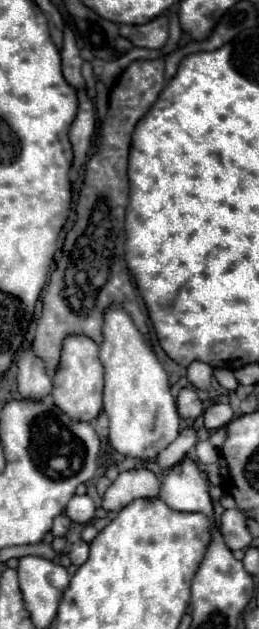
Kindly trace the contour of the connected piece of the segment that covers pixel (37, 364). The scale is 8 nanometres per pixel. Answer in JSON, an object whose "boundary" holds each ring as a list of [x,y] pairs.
{"boundary":[[[33,346],[21,352],[17,366],[17,382],[23,398],[43,398],[51,392],[51,378],[45,370],[45,362],[33,352]]]}

